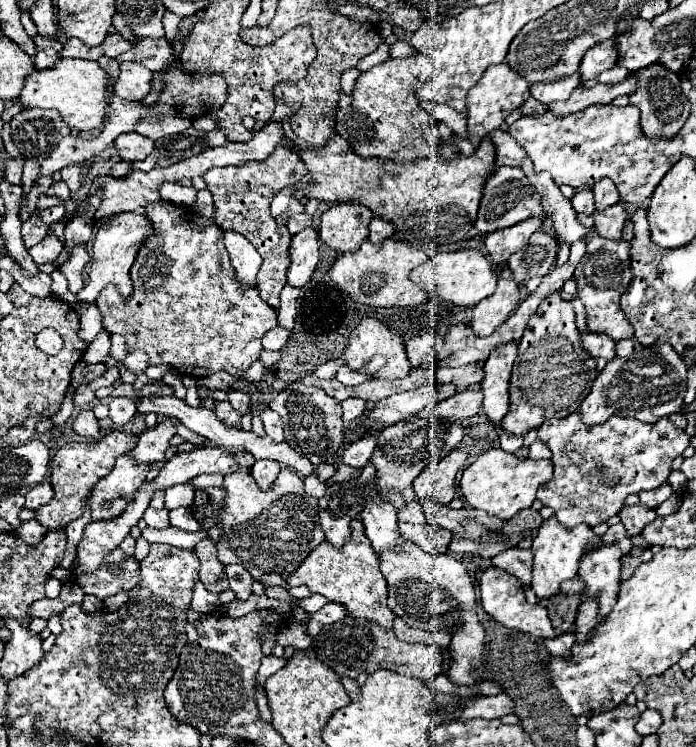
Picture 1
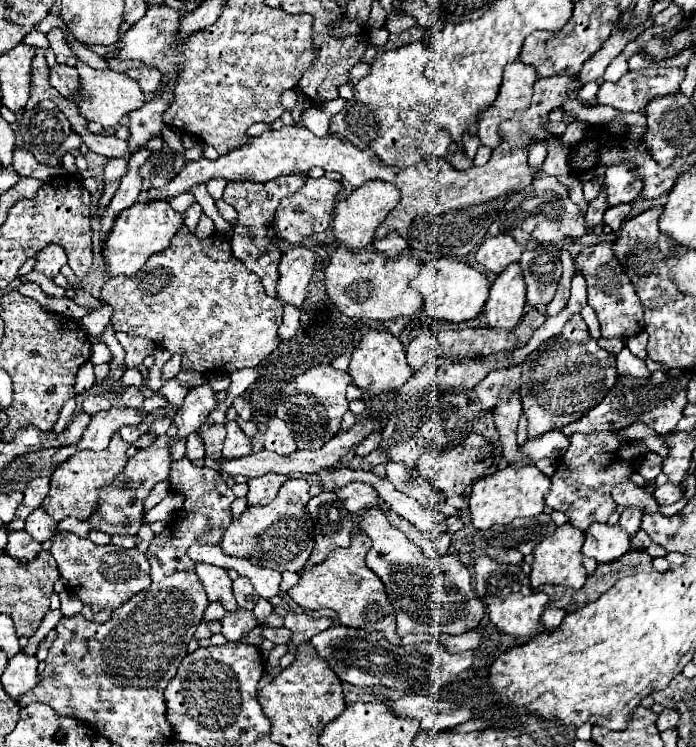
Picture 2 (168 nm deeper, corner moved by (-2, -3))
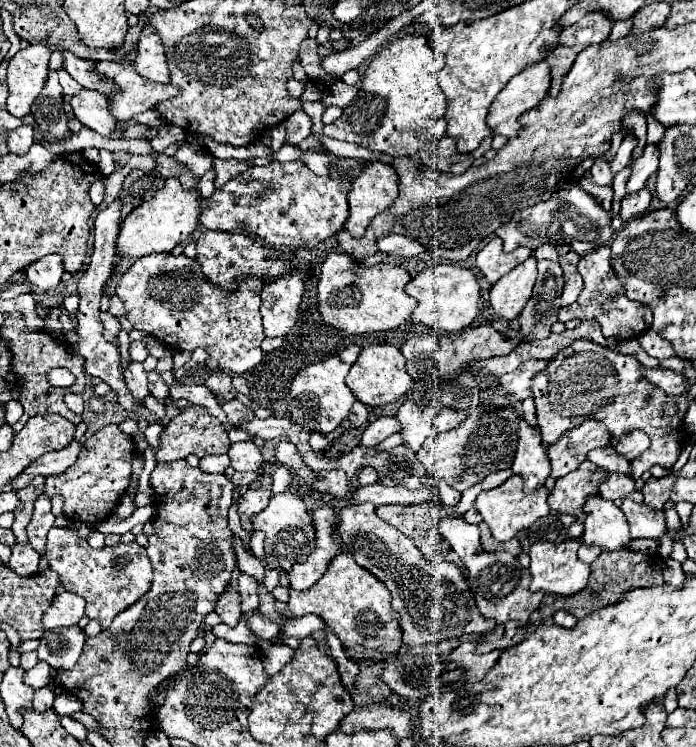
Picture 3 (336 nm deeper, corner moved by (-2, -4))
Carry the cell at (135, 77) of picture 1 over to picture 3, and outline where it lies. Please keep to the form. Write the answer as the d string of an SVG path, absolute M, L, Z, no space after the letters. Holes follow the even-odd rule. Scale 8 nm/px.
M144 35L140 37L138 43L138 55L134 61L138 73L150 81L158 83L168 83L168 63L166 63L166 53L160 37L156 35Z

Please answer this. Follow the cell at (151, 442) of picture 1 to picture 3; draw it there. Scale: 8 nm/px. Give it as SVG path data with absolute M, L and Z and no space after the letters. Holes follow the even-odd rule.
M214 371L214 373L210 373L206 377L204 385L208 385L208 389L212 393L220 393L224 401L232 401L238 395L238 391L232 385L232 373L228 373L228 371Z

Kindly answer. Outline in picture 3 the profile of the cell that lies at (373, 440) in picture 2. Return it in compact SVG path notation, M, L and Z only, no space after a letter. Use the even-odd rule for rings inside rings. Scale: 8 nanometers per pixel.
M380 417L376 421L372 421L364 433L362 433L362 445L366 447L376 447L378 443L382 443L386 437L394 435L400 431L400 421L396 417Z

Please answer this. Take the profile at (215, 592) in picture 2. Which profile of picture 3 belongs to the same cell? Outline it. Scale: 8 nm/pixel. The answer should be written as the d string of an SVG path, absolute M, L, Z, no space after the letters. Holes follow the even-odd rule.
M232 587L226 589L226 591L220 595L220 599L218 599L214 611L220 615L222 623L234 627L234 625L240 621L240 615L242 615L242 611L240 611L240 595L238 595L238 591L234 591Z

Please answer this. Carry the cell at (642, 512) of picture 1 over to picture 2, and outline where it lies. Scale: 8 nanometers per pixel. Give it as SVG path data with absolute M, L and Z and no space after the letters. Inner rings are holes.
M618 484L614 490L612 490L612 498L616 500L618 506L622 508L630 508L630 506L638 506L642 510L642 514L648 514L648 512L658 512L658 504L656 500L652 498L652 494L644 492L640 486L636 484Z

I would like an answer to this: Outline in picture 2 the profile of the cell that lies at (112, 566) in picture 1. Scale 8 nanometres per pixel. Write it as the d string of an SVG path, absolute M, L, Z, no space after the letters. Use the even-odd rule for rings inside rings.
M58 532L54 536L50 552L58 562L60 574L68 580L68 590L76 594L84 604L92 604L96 612L104 608L116 610L134 594L150 586L150 564L146 556L136 548L126 550L114 544L96 546L88 538L80 538L70 532Z

